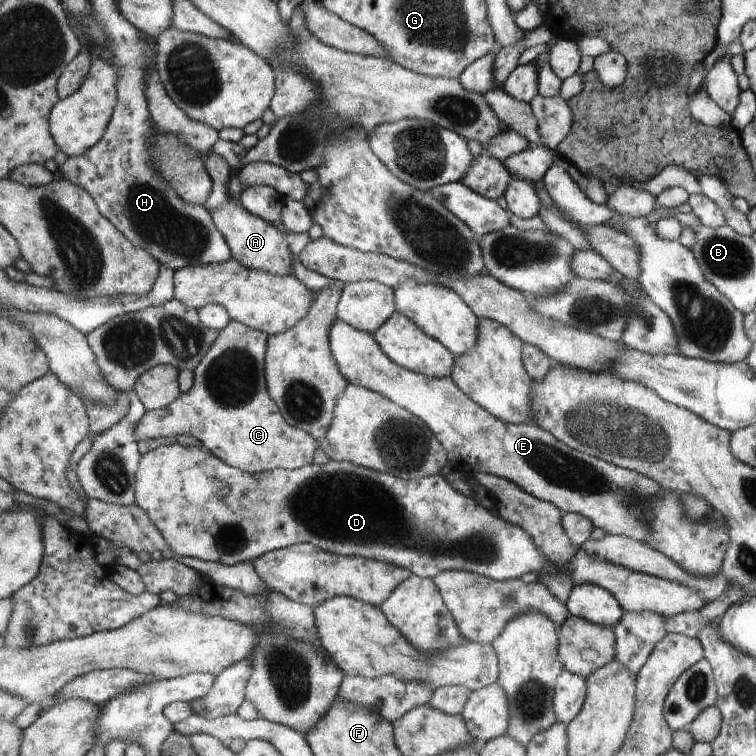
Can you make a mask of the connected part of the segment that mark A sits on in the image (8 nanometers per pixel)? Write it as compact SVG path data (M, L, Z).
M231 198L219 209L212 211L212 218L230 247L233 259L243 266L259 272L267 272L273 276L291 276L295 270L295 257L299 257L309 244L311 236L307 233L291 233L277 229L250 214L235 198Z

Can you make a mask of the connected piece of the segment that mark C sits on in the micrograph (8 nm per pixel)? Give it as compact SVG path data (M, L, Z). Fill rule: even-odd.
M231 320L229 326L221 330L219 338L213 342L206 358L203 358L194 371L193 389L187 394L182 393L167 408L148 411L135 426L135 442L166 436L174 438L180 435L190 435L203 442L206 449L229 466L250 474L276 469L296 470L310 466L313 462L313 454L317 452L317 448L320 448L318 440L315 440L307 432L290 426L268 392L266 352L269 338L261 330Z

